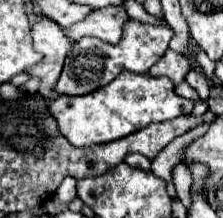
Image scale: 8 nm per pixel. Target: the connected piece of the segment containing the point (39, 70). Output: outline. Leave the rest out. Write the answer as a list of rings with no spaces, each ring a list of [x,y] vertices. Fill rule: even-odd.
[[[38,18],[38,24],[32,28],[34,36],[34,50],[38,50],[44,58],[32,66],[26,68],[24,72],[30,76],[40,78],[40,88],[38,94],[50,102],[56,92],[56,80],[60,78],[66,54],[70,50],[70,40],[64,36],[62,28],[46,18]]]

